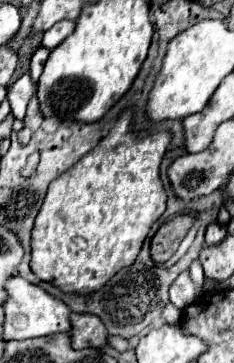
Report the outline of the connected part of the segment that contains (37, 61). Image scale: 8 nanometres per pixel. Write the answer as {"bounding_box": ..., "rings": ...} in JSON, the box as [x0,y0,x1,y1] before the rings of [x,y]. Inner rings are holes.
{"bounding_box":[30,47,50,83],"rings":[[[40,47],[40,49],[32,55],[32,61],[30,61],[30,75],[32,75],[32,81],[34,81],[34,83],[36,83],[38,77],[42,75],[42,69],[44,69],[44,63],[46,63],[48,55],[50,55],[50,49],[46,49],[46,47]]]}

